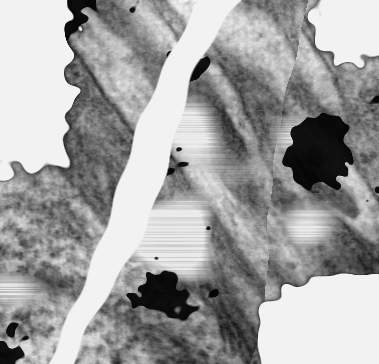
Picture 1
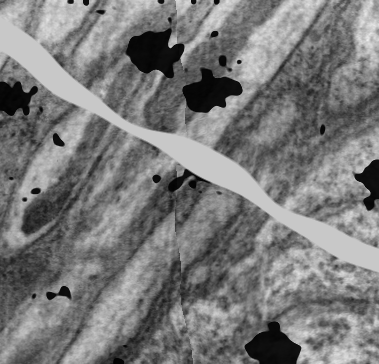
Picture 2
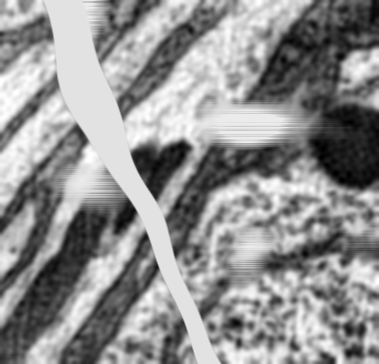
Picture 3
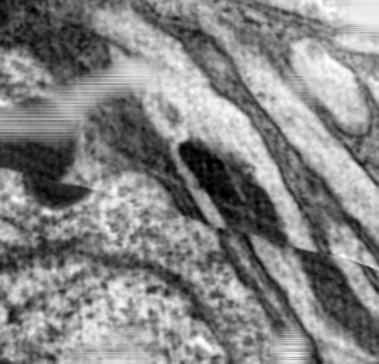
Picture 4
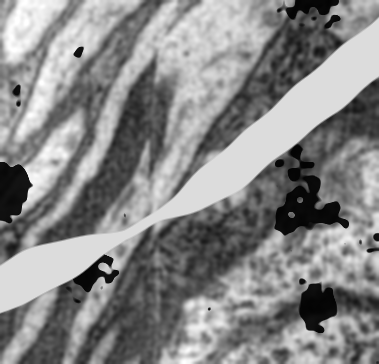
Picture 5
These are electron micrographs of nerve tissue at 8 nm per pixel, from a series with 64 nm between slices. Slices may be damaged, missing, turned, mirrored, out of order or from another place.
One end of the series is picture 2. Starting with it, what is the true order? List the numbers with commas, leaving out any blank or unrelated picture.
2, 1, 5, 3, 4

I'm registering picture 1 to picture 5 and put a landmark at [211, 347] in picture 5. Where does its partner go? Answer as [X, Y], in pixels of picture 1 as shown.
[191, 337]

